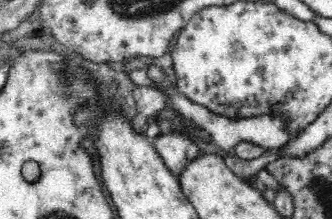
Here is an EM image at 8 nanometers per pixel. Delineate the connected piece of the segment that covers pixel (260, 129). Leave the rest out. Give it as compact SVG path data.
M169 88L167 92L170 94L173 108L176 108L183 116L186 116L196 125L200 126L211 136L220 148L227 150L230 153L233 151L234 146L242 141L258 144L265 149L278 150L284 148L292 138L288 135L286 127L284 127L284 121L282 121L278 115L260 115L252 118L228 119L224 116L216 115L212 113L212 111L204 108L204 106L200 106L190 101L190 99L184 97L176 88L173 90L172 88Z

